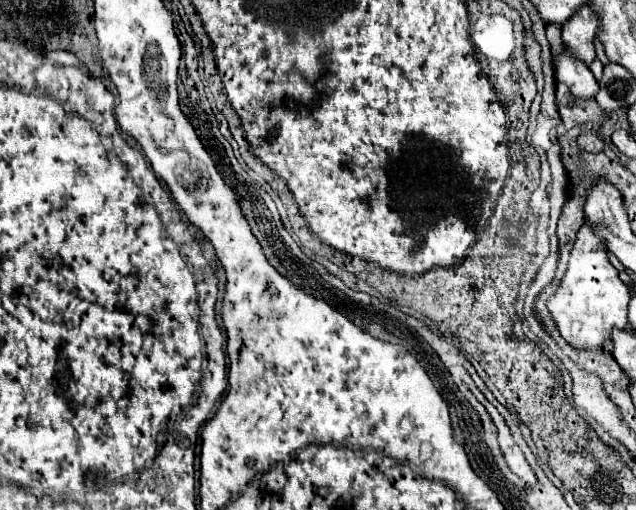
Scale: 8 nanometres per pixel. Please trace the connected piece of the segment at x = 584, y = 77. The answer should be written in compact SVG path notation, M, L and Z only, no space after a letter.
M564 50L556 54L556 80L564 82L576 98L594 96L598 88L598 82L594 80L594 74L590 72L590 68L582 60L578 60L576 56L570 56Z

